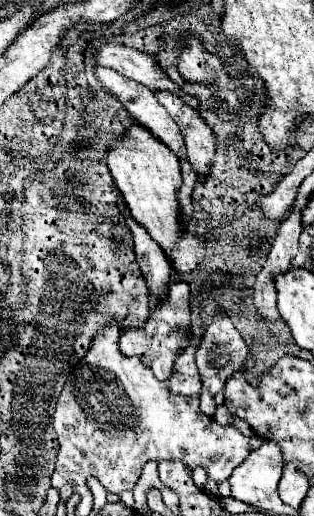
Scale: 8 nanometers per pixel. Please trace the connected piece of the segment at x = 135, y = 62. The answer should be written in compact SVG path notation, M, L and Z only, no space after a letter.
M106 43L100 49L96 49L96 63L102 67L110 67L110 69L122 73L124 77L134 79L134 81L146 85L148 89L172 89L172 91L180 93L180 97L184 97L184 101L188 101L188 105L192 105L192 107L198 105L194 97L188 97L176 83L172 83L168 79L168 75L160 69L156 57L142 53L134 47Z

